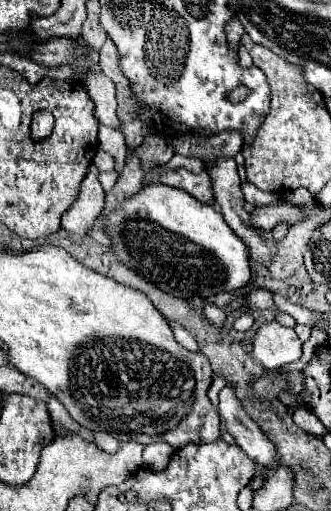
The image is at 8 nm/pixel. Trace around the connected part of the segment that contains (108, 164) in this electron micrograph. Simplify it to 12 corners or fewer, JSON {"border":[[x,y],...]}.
{"border":[[104,150],[94,156],[94,166],[102,172],[114,170],[114,160]]}

